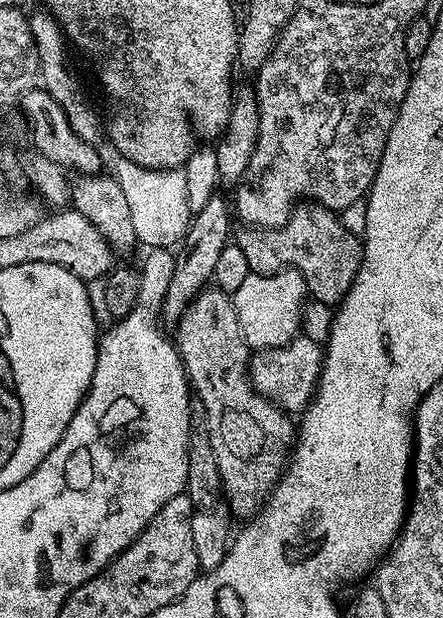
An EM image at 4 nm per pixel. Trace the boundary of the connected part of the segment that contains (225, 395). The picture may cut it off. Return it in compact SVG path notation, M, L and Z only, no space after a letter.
M212 285L207 289L197 293L197 295L191 299L188 303L188 308L182 313L180 322L175 326L174 342L177 351L180 352L180 361L184 364L184 372L188 375L188 382L191 390L194 392L195 398L204 407L203 415L206 417L206 425L210 429L210 449L214 449L214 458L218 460L218 473L220 474L220 485L222 488L223 498L228 499L227 510L240 518L240 521L247 521L264 506L266 500L272 496L272 490L275 489L277 481L280 480L281 475L284 474L288 460L291 456L294 446L294 423L290 420L289 412L283 411L280 407L276 407L266 397L262 397L252 387L252 381L248 378L248 364L250 362L250 348L247 341L244 339L242 333L242 325L238 325L238 313L234 309L232 304L232 296L229 292L221 291L219 287Z

